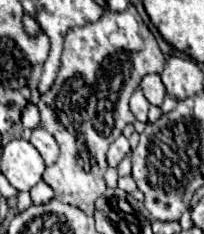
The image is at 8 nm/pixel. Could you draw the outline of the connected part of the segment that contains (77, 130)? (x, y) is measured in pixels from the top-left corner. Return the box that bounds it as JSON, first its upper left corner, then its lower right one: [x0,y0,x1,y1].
[38,17,164,215]

